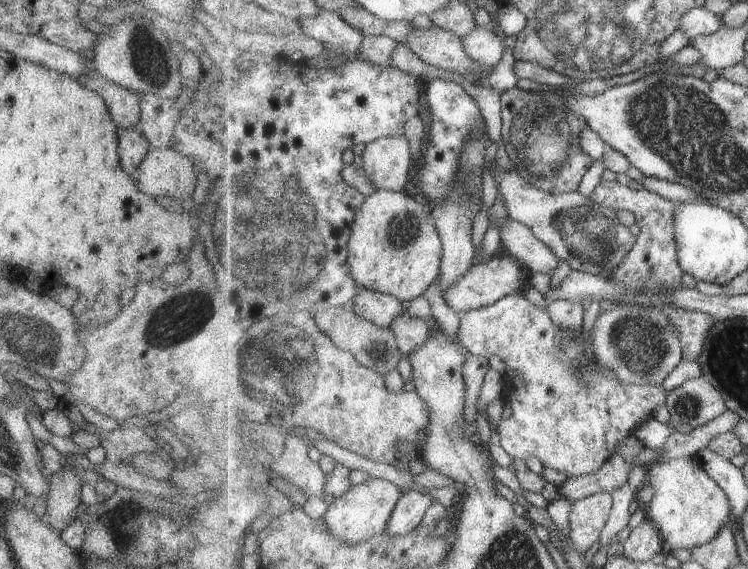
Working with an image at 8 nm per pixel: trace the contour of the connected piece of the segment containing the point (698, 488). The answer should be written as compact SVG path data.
M697 457L666 458L655 462L646 471L649 485L654 489L649 505L645 506L648 519L659 528L669 548L691 549L705 545L717 537L728 523L732 507L725 490L704 470Z

